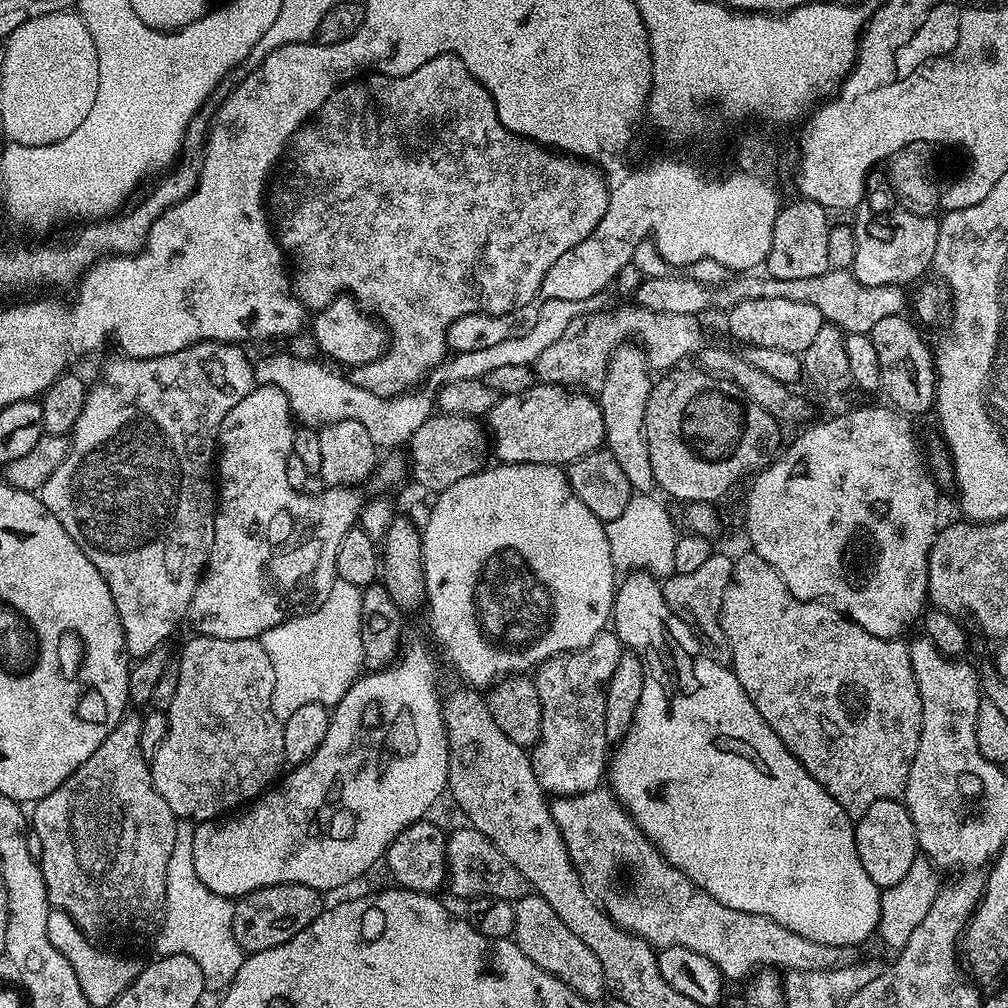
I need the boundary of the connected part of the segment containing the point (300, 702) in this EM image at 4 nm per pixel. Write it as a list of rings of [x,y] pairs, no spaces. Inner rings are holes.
[[[337,579],[326,602],[263,632],[260,645],[274,666],[272,709],[280,721],[307,704],[335,706],[362,675],[362,589]]]

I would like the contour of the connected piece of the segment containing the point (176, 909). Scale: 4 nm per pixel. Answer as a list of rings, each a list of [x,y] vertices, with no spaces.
[[[180,820],[174,834],[174,851],[170,853],[170,863],[166,865],[166,902],[164,903],[164,921],[155,933],[157,957],[186,954],[186,958],[194,958],[198,962],[198,970],[202,970],[202,978],[209,989],[223,990],[230,982],[234,982],[234,974],[242,966],[246,955],[234,938],[234,903],[227,896],[214,894],[198,878],[198,870],[194,870],[194,824],[191,820]]]

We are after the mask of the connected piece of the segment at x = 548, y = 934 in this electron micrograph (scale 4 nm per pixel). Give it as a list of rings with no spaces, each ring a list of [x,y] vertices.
[[[529,894],[515,901],[515,906],[512,936],[522,954],[530,958],[530,962],[554,974],[554,978],[561,980],[583,1000],[595,1002],[600,995],[605,995],[602,962],[598,962],[598,957],[562,923],[562,918],[558,918],[558,914],[554,914],[550,902],[546,902],[538,895]]]

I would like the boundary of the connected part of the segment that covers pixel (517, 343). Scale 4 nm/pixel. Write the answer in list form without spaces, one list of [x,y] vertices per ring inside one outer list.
[[[545,299],[543,303],[540,313],[536,316],[536,321],[532,324],[532,329],[525,336],[523,334],[511,336],[506,338],[506,342],[498,342],[496,346],[486,346],[486,350],[449,355],[428,375],[427,387],[430,386],[432,390],[439,390],[442,385],[450,382],[478,380],[486,374],[490,374],[490,370],[501,368],[501,366],[535,365],[538,354],[542,354],[542,350],[546,350],[546,346],[558,342],[558,338],[562,338],[562,333],[566,331],[566,326],[570,326],[570,322],[582,312],[582,304],[578,300]]]

